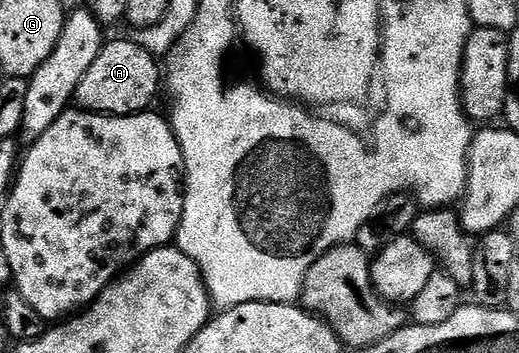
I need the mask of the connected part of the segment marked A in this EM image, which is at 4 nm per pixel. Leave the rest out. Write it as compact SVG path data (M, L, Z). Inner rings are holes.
M121 38L102 45L95 64L91 64L83 80L79 80L75 102L90 114L110 114L112 118L144 114L152 107L149 105L156 100L157 89L160 91L162 86L163 70L158 59L137 41Z

